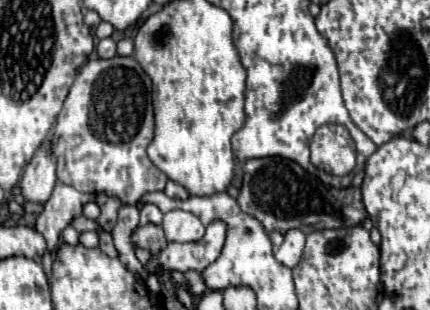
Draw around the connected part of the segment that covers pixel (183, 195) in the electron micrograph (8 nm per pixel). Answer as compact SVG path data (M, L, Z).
M168 180L166 188L164 188L164 194L170 196L170 198L180 198L180 200L188 200L190 198L188 190L184 190L184 186L180 186L180 184L172 182L172 180Z

